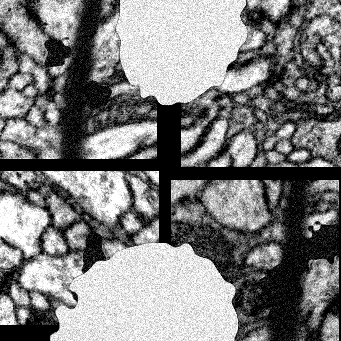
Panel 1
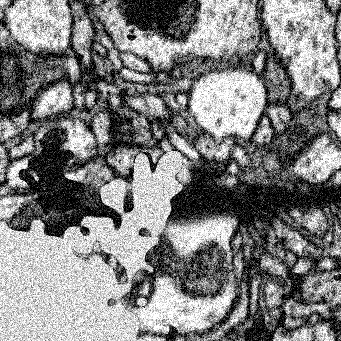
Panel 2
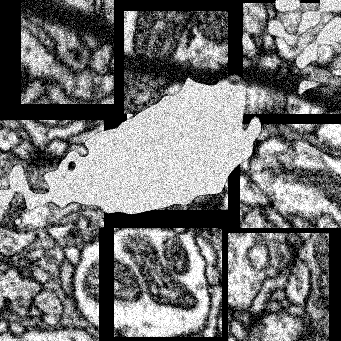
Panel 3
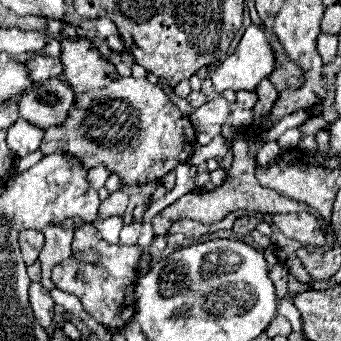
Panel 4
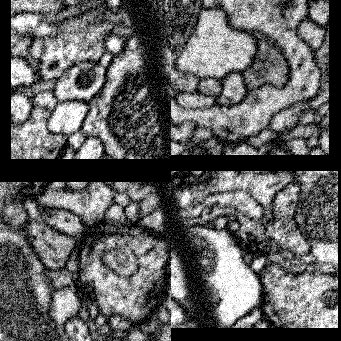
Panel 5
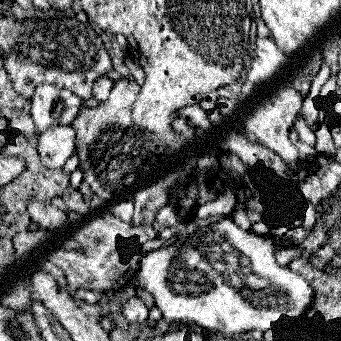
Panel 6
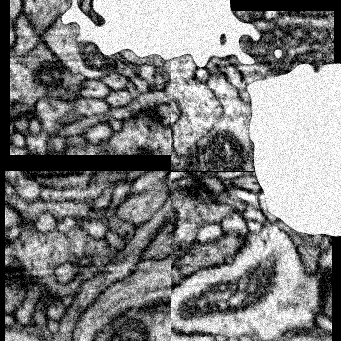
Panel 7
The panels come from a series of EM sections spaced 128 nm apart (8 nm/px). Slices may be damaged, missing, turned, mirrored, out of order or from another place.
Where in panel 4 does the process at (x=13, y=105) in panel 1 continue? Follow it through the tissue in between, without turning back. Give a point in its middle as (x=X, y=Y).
(x=42, y=304)

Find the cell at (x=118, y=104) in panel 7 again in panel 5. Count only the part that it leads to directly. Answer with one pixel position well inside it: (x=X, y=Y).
(x=196, y=100)

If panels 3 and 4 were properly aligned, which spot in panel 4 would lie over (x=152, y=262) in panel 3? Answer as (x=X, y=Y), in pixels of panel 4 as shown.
(x=192, y=282)

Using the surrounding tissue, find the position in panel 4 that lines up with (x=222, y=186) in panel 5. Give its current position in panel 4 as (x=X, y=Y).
(x=254, y=197)

